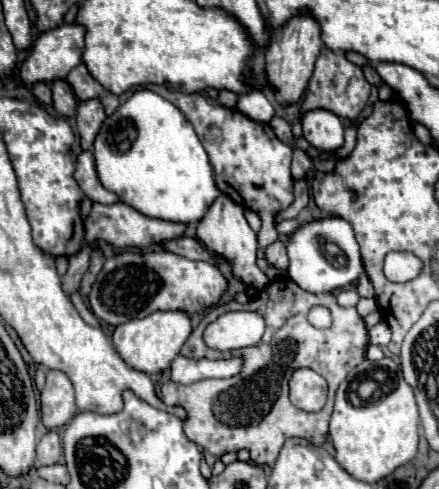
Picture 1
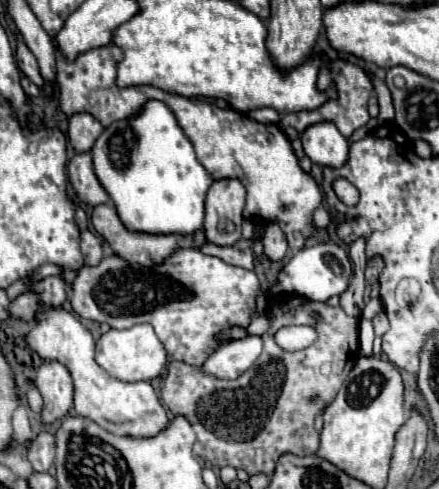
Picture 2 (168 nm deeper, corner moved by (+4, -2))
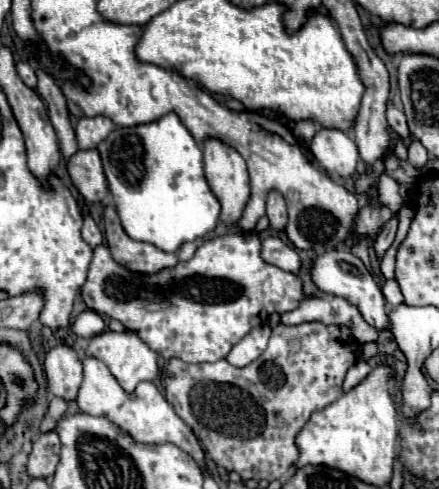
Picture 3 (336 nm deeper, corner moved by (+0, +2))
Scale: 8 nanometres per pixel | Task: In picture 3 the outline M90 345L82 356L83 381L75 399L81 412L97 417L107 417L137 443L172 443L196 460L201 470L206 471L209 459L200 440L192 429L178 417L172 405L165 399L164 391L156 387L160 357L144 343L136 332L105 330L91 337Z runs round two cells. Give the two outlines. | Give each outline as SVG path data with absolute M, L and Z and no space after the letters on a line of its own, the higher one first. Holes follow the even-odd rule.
M107 329L91 337L91 340L90 345L84 351L85 357L93 357L105 363L116 381L131 397L135 396L136 386L139 383L156 381L157 378L154 377L158 375L158 361L161 362L161 359L151 347L144 343L143 339L140 339L136 332L125 330L117 333Z
M82 356L83 381L75 399L81 412L97 417L107 417L125 433L129 433L137 443L161 444L172 443L196 460L201 470L206 471L209 459L201 446L200 440L192 429L178 417L172 405L165 399L164 391L156 387L156 381L144 381L136 386L135 396L131 397L116 381L109 367L93 357Z

